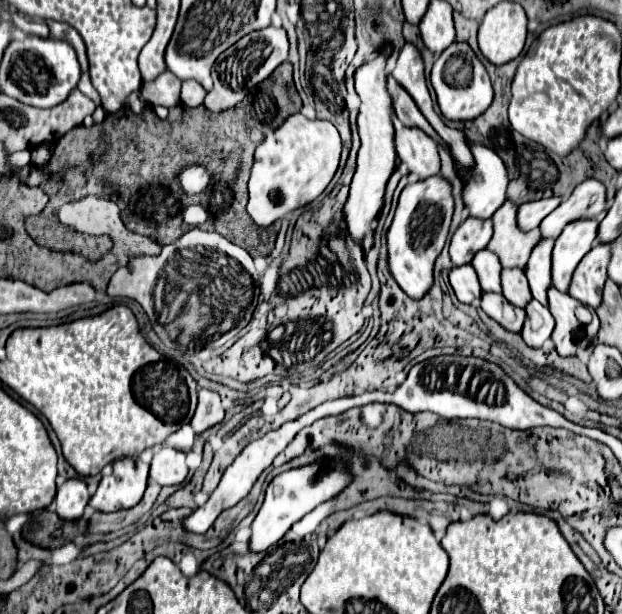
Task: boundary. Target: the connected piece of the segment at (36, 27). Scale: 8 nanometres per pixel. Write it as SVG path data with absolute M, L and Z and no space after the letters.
M16 17L16 25L28 33L28 35L38 35L38 37L48 37L48 25L44 21L24 21L24 17Z

